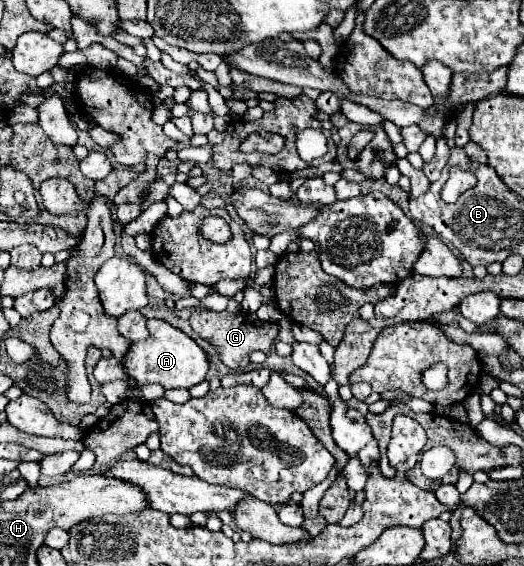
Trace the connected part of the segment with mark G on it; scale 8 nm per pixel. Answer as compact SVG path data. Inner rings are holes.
M198 309L198 311L192 311L190 325L202 339L206 339L214 345L216 353L220 355L220 361L230 369L244 369L250 363L248 355L252 351L268 353L272 343L276 341L276 335L278 335L276 323L264 323L258 319L256 313L250 313L250 315L236 313L234 315L228 311L216 313L216 311L208 311L208 309Z

